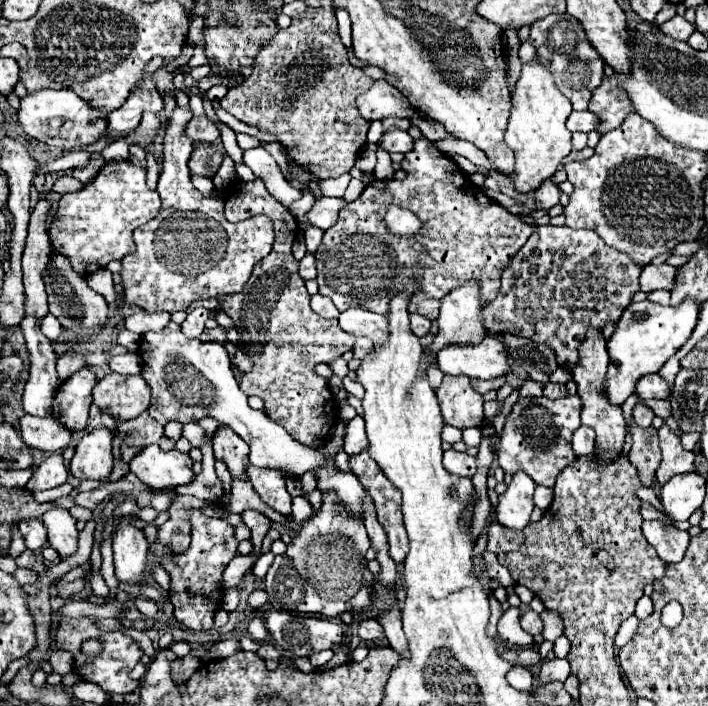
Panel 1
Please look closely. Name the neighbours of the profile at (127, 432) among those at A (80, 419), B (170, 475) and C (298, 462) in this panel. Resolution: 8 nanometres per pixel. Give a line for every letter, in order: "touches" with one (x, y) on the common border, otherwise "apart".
A: apart
B: touches (139, 449)
C: touches (154, 418)

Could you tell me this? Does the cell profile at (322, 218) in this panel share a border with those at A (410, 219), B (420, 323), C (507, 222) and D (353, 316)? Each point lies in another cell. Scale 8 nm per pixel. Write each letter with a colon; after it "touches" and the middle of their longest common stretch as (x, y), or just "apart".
A: apart
B: apart
C: touches (337, 219)
D: apart

